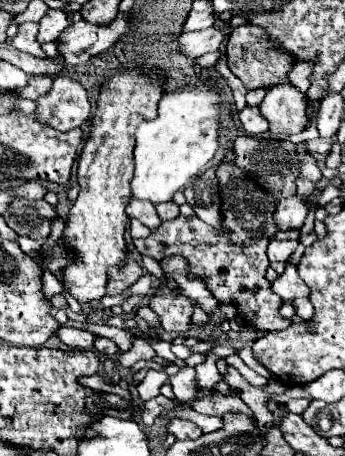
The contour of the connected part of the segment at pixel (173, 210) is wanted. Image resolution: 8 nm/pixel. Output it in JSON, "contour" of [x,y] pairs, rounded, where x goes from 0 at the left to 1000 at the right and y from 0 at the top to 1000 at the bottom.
{"contour":[[[501,441],[455,445],[449,458],[455,458],[455,471],[467,476],[467,485],[496,485],[496,480],[507,480],[519,471],[519,454]]]}

